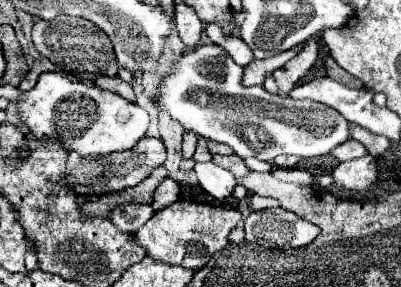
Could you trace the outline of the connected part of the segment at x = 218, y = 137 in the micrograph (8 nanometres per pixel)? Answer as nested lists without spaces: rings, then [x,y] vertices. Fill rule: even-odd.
[[[202,45],[194,51],[186,51],[164,75],[158,101],[170,113],[170,117],[182,123],[188,131],[194,131],[210,141],[230,145],[242,159],[256,157],[260,161],[274,161],[274,157],[282,153],[296,157],[320,157],[328,155],[334,147],[350,139],[348,121],[336,109],[316,101],[296,101],[292,97],[272,95],[264,87],[246,87],[242,83],[242,67],[236,65],[220,45]]]

